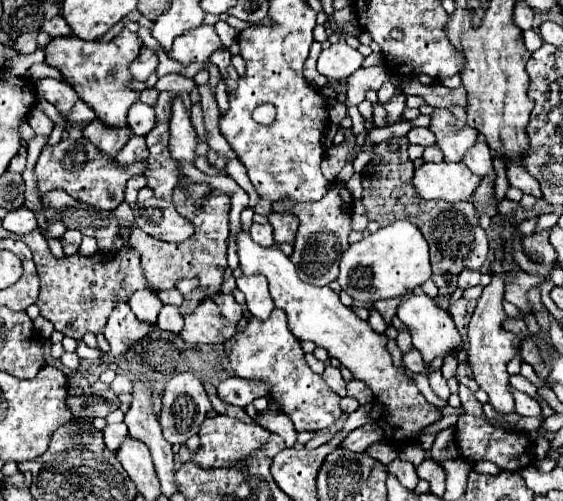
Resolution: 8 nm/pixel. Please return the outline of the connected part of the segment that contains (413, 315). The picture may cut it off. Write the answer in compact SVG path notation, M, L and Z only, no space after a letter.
M425 294L407 298L407 300L399 306L397 318L409 328L409 332L411 332L411 336L413 336L413 346L421 352L421 356L423 356L423 360L425 360L427 366L429 366L435 358L443 358L443 360L445 360L449 354L453 354L453 352L457 354L457 352L463 348L461 336L459 336L453 320L451 320L451 316L449 316L449 312L443 310L443 308L439 308L439 306L435 306L435 302L433 302L429 296L425 296Z

